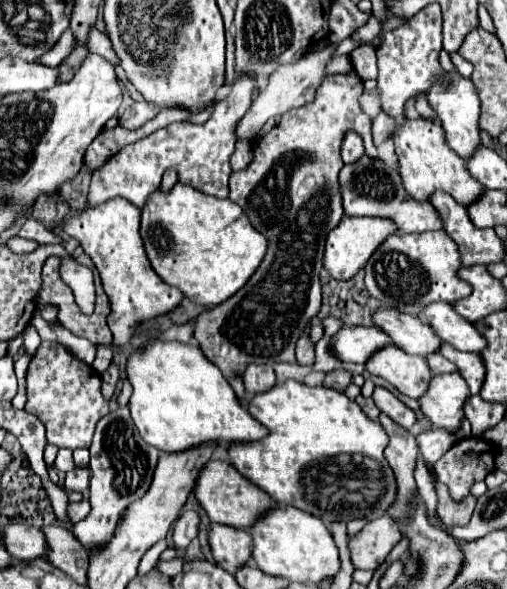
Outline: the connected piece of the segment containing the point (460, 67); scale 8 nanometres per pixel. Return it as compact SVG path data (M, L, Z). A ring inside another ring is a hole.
M450 53L450 59L452 59L452 63L460 75L464 75L464 77L472 75L472 65L466 59L462 59L458 53Z

